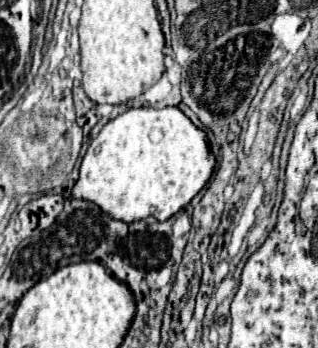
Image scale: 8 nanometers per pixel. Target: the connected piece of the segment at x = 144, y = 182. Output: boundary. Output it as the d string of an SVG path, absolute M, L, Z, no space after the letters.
M140 107L128 109L110 123L104 125L100 135L92 139L80 165L80 179L76 181L72 195L96 203L110 217L132 223L146 217L156 217L158 221L168 221L172 215L180 213L208 183L212 177L216 159L210 153L206 133L198 129L178 107Z

